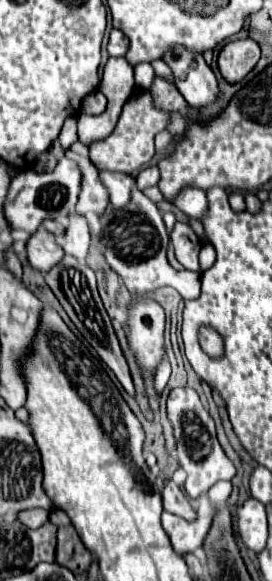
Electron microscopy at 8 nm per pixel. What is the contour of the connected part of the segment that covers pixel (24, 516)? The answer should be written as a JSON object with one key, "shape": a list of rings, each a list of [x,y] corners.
{"shape":[[[42,508],[24,510],[24,512],[18,514],[18,520],[22,524],[26,524],[28,528],[34,528],[34,526],[40,526],[40,524],[46,524],[48,522],[48,510],[42,510]]]}

